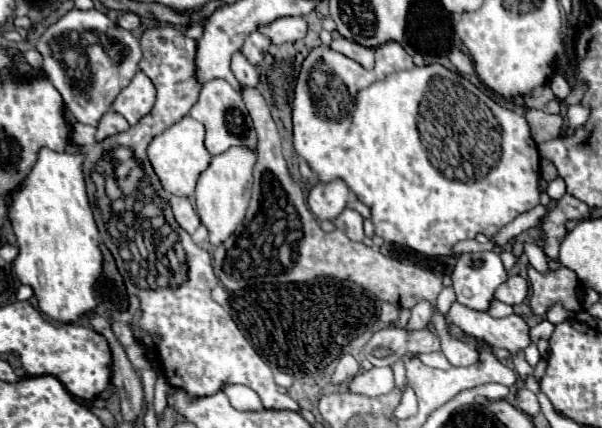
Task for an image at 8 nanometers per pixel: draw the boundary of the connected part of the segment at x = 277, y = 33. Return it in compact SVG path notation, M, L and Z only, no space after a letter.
M281 17L267 27L261 27L259 31L267 33L267 37L271 37L273 43L287 43L287 41L293 43L305 37L307 23L303 17Z

